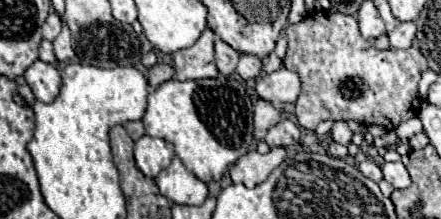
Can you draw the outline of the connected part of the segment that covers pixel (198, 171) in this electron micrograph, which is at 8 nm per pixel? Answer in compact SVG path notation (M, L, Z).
M219 77L213 79L199 79L199 81L165 81L159 89L149 93L149 105L143 117L143 125L147 135L159 137L169 141L175 147L177 157L183 165L201 181L219 181L229 165L233 165L241 155L245 155L253 143L253 103L245 91L245 87L235 81L227 79L221 81Z

